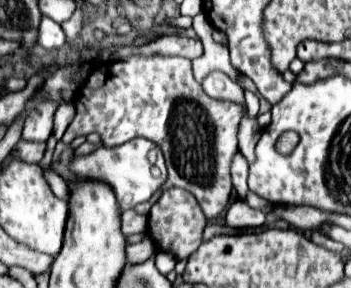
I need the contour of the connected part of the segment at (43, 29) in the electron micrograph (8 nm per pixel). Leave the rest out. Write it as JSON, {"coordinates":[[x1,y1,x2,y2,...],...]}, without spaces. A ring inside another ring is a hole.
{"coordinates":[[44,17,42,23,40,23,40,29,38,29,38,43,44,49,58,49,58,47,62,47,66,43,62,27,56,21]]}

